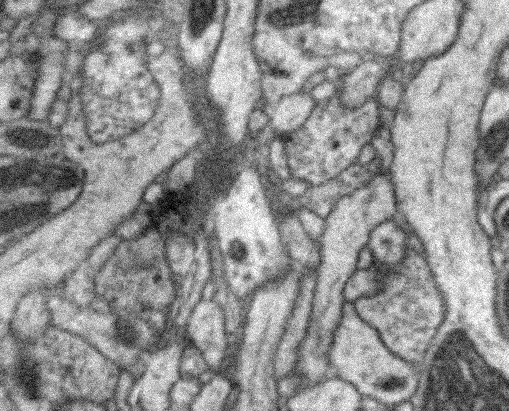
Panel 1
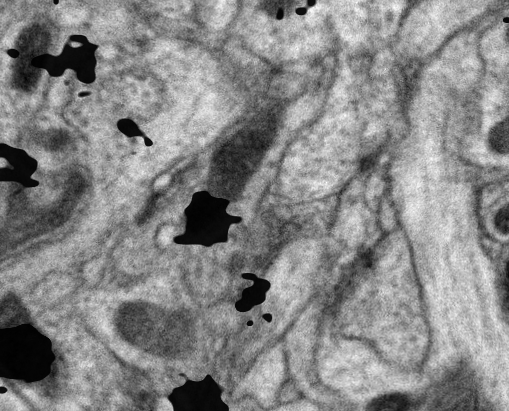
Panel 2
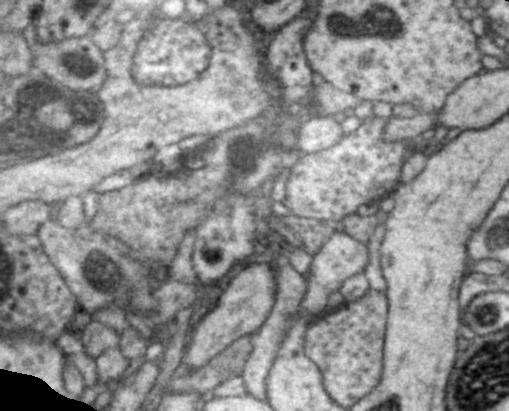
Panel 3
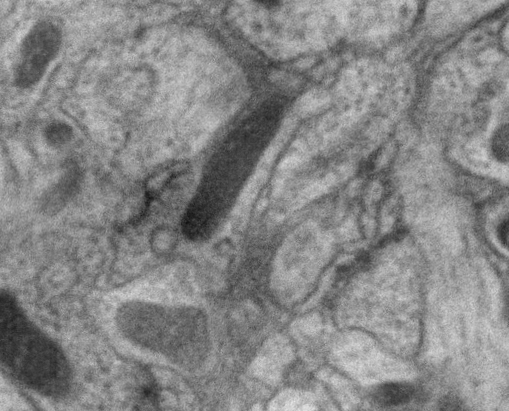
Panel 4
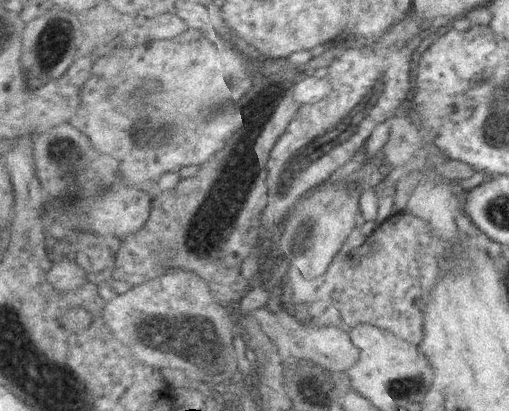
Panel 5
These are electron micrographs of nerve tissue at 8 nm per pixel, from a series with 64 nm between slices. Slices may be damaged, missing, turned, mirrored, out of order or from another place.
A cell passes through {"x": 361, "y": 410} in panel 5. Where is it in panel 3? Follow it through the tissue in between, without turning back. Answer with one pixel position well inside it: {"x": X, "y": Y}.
{"x": 268, "y": 342}

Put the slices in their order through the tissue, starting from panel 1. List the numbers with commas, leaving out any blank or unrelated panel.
1, 3, 2, 4, 5

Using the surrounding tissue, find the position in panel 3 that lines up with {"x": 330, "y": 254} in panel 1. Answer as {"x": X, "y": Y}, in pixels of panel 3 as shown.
{"x": 302, "y": 291}

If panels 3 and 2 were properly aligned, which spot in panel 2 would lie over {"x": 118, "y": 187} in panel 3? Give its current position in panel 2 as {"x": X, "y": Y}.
{"x": 128, "y": 234}

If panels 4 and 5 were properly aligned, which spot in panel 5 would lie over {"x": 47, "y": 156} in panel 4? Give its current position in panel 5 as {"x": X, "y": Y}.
{"x": 46, "y": 171}

